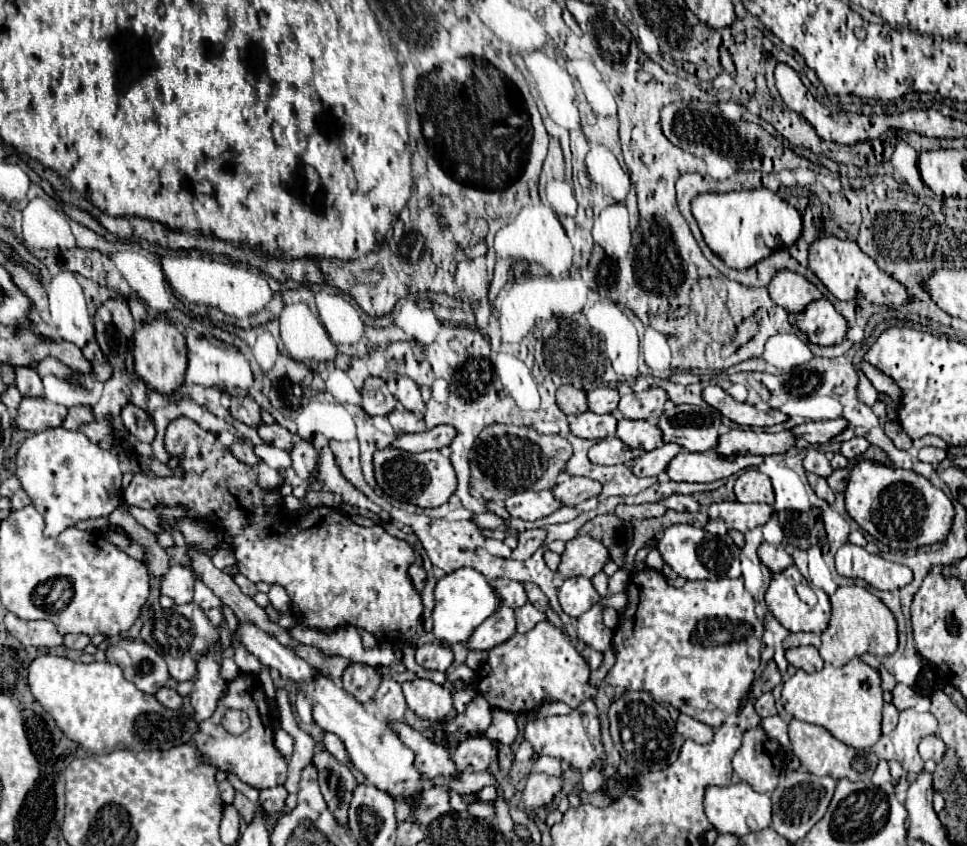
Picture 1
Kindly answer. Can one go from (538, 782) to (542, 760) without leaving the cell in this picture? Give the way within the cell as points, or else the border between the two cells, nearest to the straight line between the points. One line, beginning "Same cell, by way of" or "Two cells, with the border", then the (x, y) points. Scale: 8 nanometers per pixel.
Two cells, with the border (530, 771), (543, 772), (549, 775), (562, 776)

